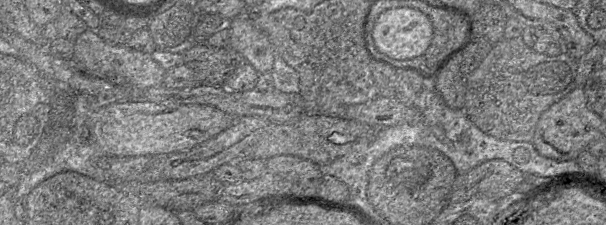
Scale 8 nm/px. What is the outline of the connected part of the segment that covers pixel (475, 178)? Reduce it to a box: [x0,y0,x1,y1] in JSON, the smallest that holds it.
[448,159,525,203]

